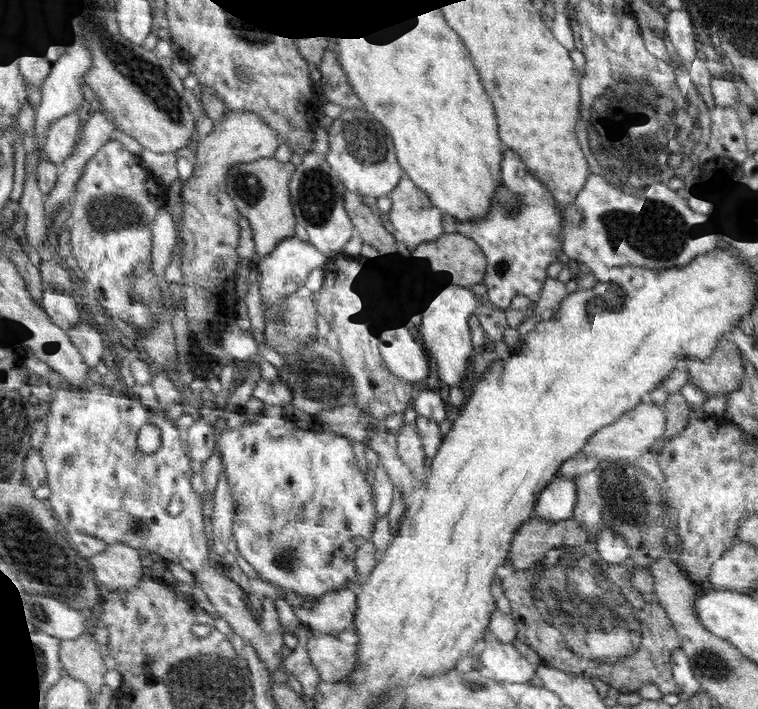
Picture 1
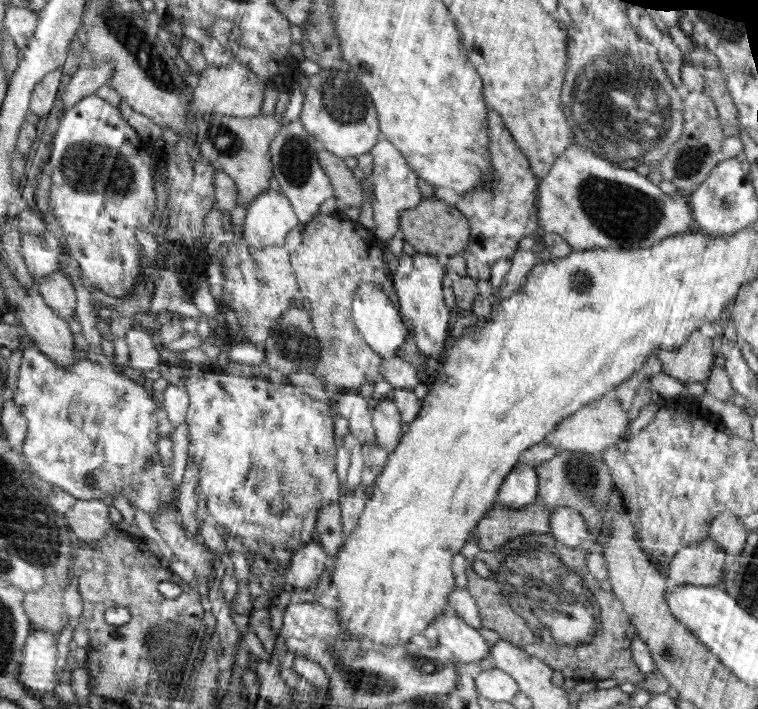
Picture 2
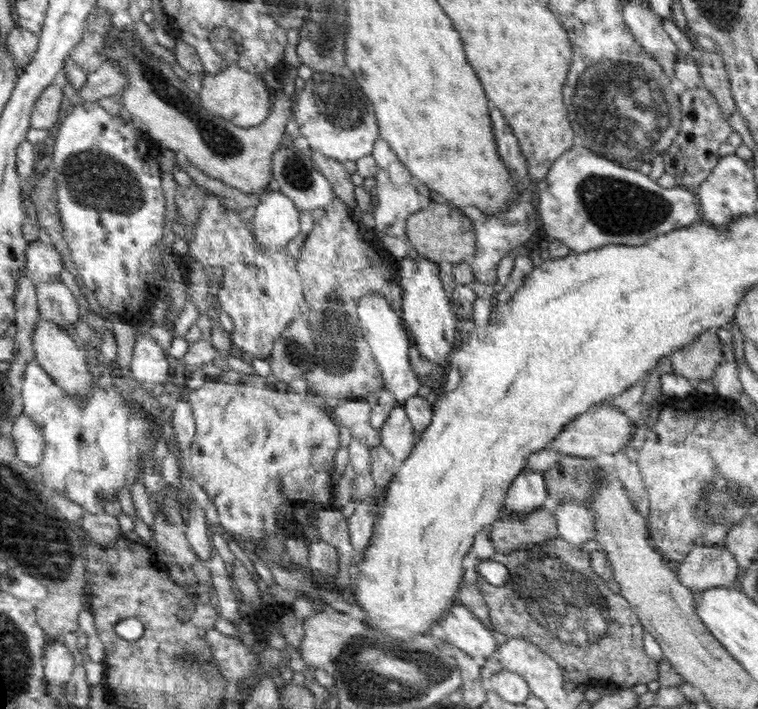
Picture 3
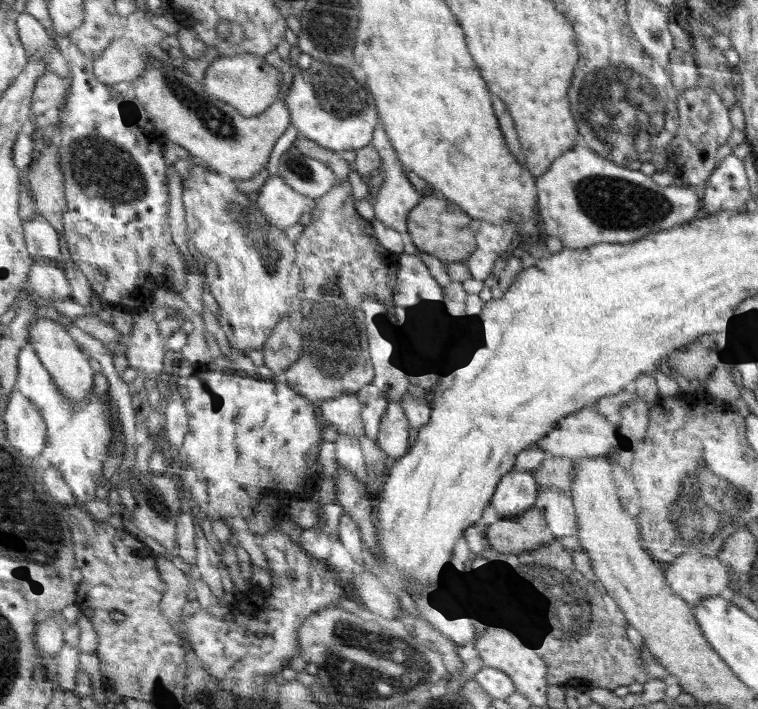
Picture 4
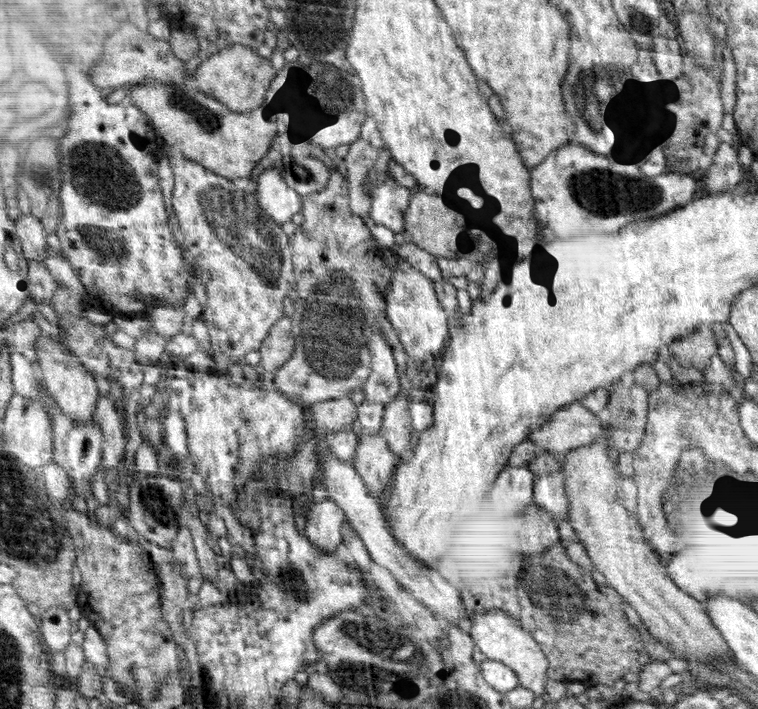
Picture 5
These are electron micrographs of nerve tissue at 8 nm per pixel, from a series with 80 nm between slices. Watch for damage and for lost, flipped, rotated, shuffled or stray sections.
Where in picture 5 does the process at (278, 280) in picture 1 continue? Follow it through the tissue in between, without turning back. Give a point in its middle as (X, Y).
(276, 198)

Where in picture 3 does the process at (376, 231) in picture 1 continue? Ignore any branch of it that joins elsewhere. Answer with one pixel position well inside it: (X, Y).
(334, 171)

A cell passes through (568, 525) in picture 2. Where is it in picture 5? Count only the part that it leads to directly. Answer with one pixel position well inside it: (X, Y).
(551, 493)

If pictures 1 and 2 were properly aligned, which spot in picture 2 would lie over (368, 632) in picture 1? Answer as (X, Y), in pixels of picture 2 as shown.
(336, 595)

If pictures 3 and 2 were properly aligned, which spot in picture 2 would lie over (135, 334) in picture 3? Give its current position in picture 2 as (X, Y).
(130, 322)

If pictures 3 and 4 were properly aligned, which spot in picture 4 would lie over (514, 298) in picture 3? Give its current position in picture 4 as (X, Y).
(510, 295)

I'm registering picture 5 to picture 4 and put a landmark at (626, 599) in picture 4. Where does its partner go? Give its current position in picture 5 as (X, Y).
(628, 590)

